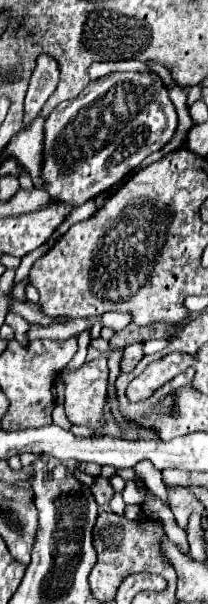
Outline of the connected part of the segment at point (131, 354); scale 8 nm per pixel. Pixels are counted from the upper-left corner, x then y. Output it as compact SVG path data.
M136 342L136 344L130 344L130 346L126 346L126 350L124 350L124 360L120 362L120 370L122 372L132 372L134 368L136 368L136 364L142 360L142 356L144 356L144 352L142 352L142 342Z

